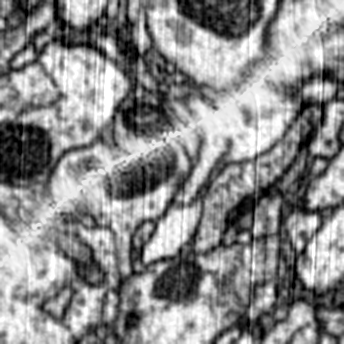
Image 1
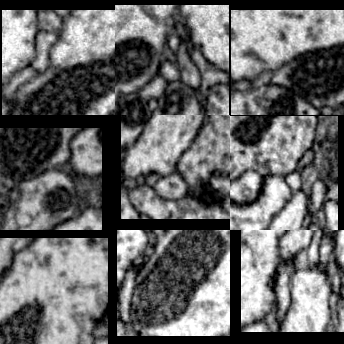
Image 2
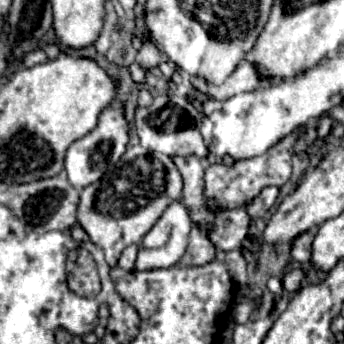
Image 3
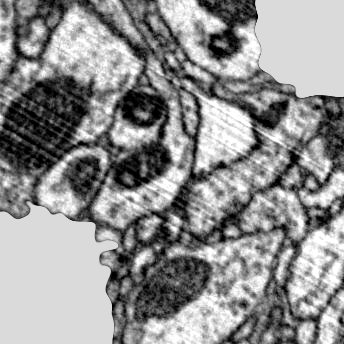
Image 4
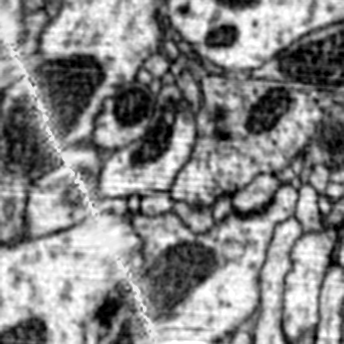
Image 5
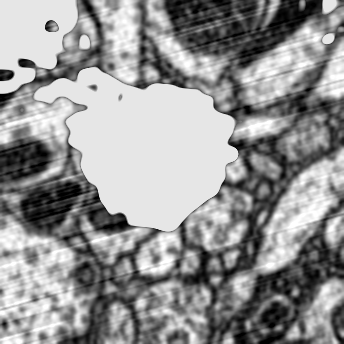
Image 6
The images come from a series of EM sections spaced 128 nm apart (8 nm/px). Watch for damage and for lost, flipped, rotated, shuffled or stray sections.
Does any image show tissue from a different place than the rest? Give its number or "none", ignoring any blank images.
none

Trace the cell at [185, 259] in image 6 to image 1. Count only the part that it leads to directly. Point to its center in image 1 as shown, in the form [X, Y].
[239, 187]

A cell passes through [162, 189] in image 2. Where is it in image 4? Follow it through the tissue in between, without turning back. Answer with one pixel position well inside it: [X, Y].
[146, 228]

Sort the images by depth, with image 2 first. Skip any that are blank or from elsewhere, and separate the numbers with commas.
2, 5, 4, 1, 3, 6

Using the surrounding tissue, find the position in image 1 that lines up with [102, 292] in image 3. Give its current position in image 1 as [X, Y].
[109, 286]

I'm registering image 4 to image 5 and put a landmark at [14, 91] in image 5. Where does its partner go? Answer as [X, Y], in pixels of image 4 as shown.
[9, 86]

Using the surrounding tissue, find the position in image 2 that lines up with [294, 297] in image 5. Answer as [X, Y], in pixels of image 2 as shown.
[308, 290]

